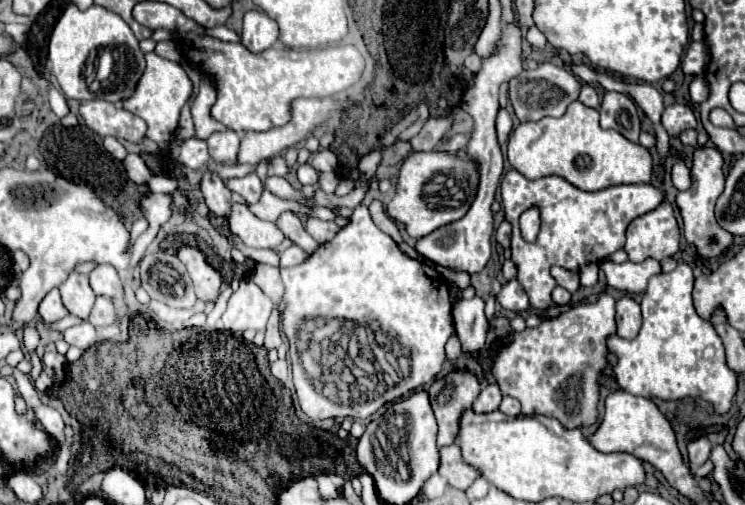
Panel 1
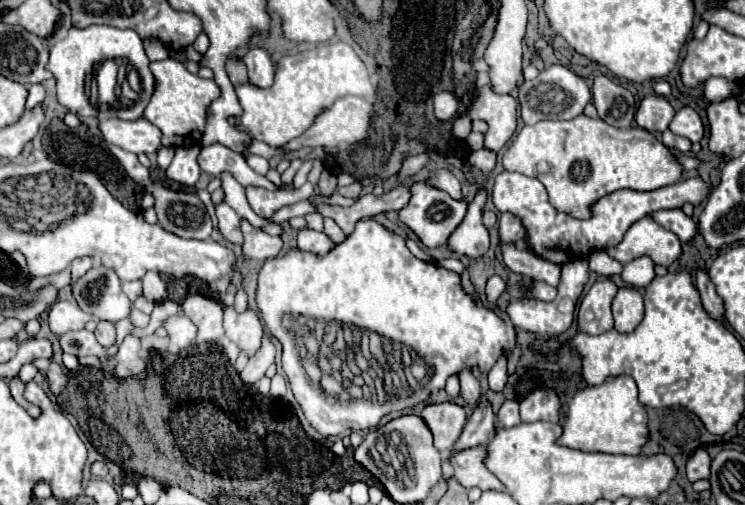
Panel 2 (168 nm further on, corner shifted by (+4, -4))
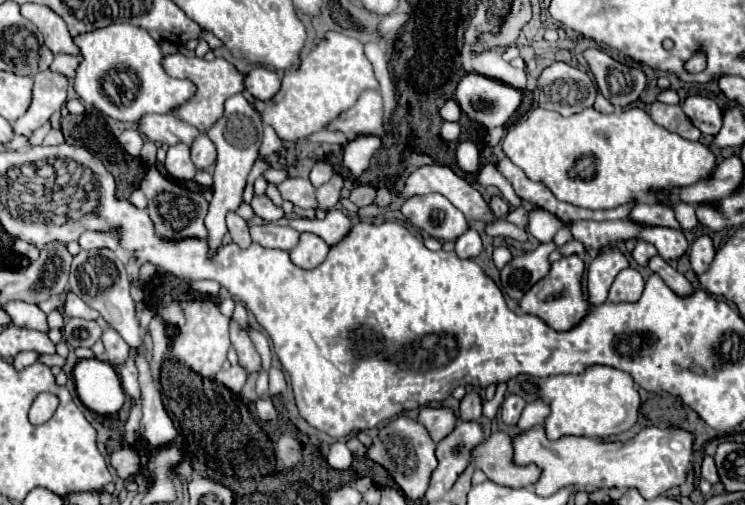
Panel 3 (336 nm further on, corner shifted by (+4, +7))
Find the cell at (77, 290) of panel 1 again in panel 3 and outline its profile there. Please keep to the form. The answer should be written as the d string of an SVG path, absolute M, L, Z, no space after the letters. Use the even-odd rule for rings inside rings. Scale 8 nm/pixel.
M84 233L80 239L78 239L80 247L84 251L90 251L90 249L98 249L98 247L108 247L108 249L118 249L116 245L116 237L112 237L112 233Z

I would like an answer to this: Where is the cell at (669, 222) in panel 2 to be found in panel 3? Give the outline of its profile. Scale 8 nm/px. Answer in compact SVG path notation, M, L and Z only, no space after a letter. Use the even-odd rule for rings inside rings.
M638 203L630 211L630 219L644 225L664 225L664 227L680 227L674 207L662 203Z

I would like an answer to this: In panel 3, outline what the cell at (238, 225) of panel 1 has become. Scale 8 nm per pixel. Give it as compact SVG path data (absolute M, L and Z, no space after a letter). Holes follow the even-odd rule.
M268 223L268 225L250 225L250 235L252 241L262 247L290 251L296 245L300 233L292 227L280 227L276 223Z

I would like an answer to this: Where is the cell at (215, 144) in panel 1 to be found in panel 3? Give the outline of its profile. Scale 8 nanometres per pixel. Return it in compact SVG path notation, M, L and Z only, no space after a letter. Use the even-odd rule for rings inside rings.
M198 135L192 143L192 161L198 169L208 169L216 161L216 145L208 135Z

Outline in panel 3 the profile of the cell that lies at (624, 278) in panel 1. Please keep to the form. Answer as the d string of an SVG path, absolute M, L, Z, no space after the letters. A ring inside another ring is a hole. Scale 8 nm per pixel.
M638 241L638 243L636 243L636 247L634 247L634 251L632 251L632 259L634 259L638 265L646 267L646 265L648 265L648 261L650 261L656 253L658 253L658 251L656 251L656 247L654 247L652 243Z

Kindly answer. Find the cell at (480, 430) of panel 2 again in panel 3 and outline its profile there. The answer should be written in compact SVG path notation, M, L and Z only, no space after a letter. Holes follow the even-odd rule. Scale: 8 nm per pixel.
M458 421L456 429L436 447L438 467L432 473L432 485L444 483L444 489L450 489L458 475L468 467L472 449L482 439L484 431L478 421Z

